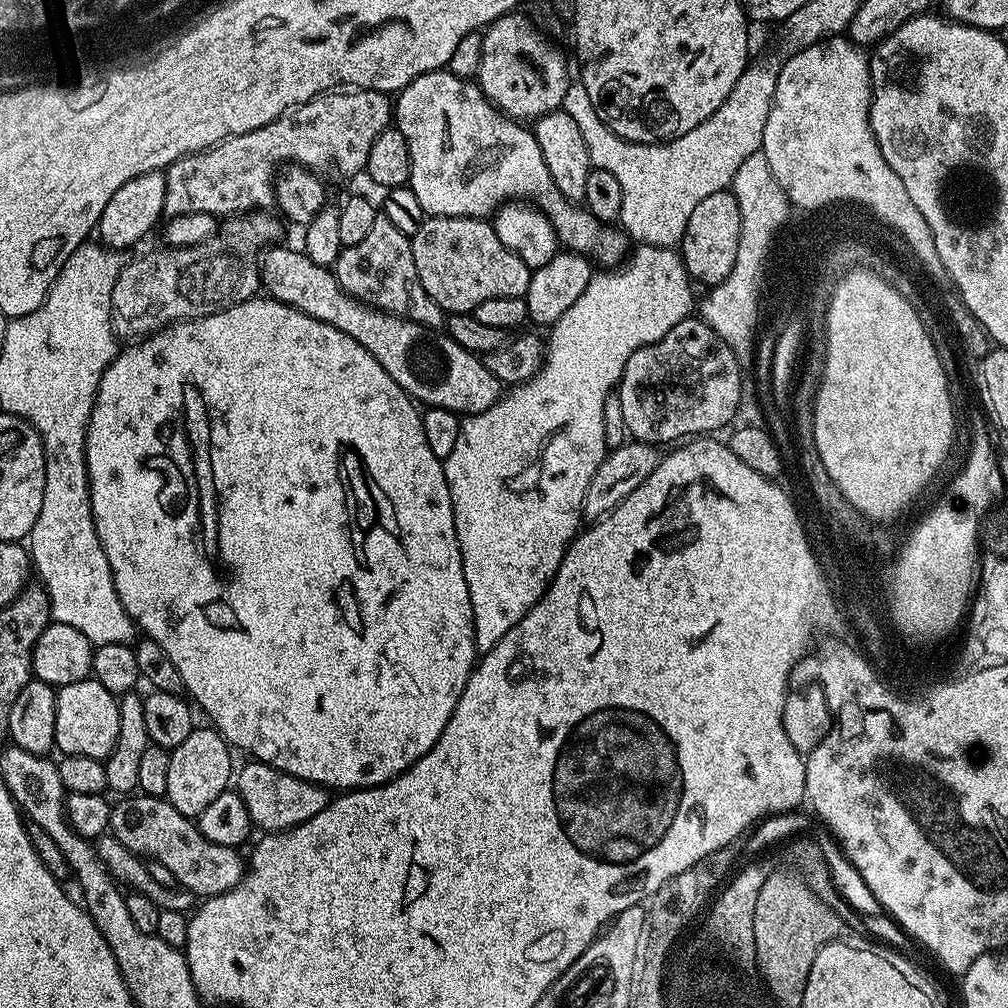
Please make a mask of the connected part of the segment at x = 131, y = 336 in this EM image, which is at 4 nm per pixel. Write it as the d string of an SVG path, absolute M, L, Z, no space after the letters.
M253 210L247 214L237 215L235 218L228 218L219 225L219 232L208 240L198 245L186 245L184 247L164 246L162 250L154 250L134 261L132 259L125 263L122 274L118 276L114 284L114 292L111 294L111 322L112 330L119 339L134 340L138 337L149 335L171 323L180 320L193 320L198 317L206 317L222 309L229 308L232 305L240 304L243 301L251 299L261 287L260 283L260 262L259 259L265 248L275 245L280 236L280 224L272 217L273 213L268 210Z

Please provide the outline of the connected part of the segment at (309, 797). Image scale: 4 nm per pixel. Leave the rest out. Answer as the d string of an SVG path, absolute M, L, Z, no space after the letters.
M248 762L244 769L234 776L234 791L246 804L253 825L257 829L269 832L287 832L288 829L314 818L314 814L322 814L330 799L329 789L302 778L294 778L290 774L271 768L268 764Z

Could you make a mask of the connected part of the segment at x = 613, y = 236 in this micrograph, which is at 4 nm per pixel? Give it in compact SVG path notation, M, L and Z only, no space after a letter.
M447 70L422 74L401 88L395 97L394 124L399 128L402 138L406 138L406 146L410 146L408 184L418 197L425 217L461 216L483 220L491 217L501 204L522 200L531 202L548 217L556 231L557 241L567 251L587 256L608 270L617 267L629 255L629 237L605 221L594 218L594 214L590 214L587 208L567 200L557 190L550 178L550 170L546 170L546 158L542 158L535 131L528 129L527 132L523 123L504 115L484 97L479 83Z

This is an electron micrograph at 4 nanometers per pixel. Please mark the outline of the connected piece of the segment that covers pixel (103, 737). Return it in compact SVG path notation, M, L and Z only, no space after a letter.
M94 678L59 685L54 714L56 748L65 756L82 754L86 758L107 760L114 750L114 742L118 742L119 709L119 699Z

